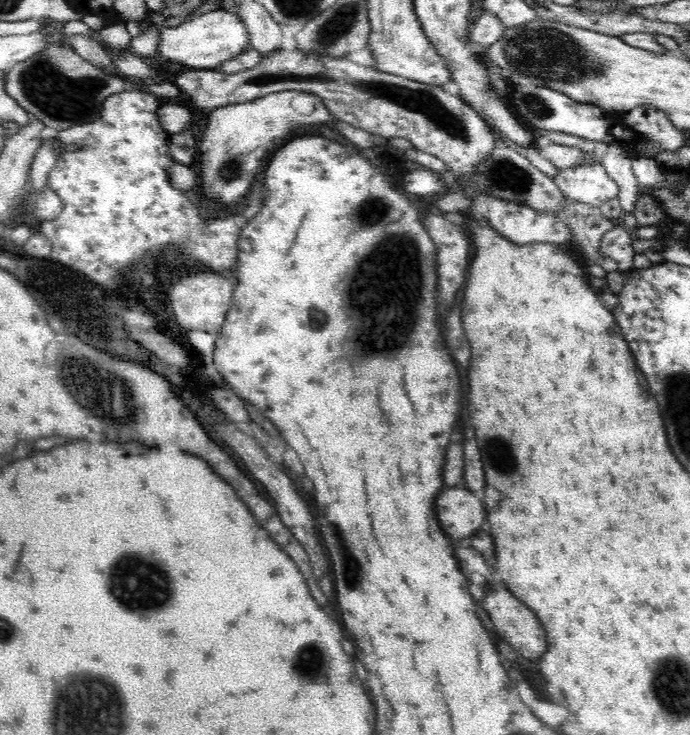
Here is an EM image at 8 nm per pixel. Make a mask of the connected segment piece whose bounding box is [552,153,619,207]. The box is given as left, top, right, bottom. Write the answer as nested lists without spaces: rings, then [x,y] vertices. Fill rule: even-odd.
[[[585,153],[586,162],[574,168],[558,168],[554,182],[564,193],[566,203],[582,202],[599,207],[603,202],[617,199],[618,185],[608,176],[601,159]]]

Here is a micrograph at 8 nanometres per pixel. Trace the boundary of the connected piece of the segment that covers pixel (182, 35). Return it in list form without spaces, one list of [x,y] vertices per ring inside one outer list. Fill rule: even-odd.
[[[220,8],[190,19],[190,21],[184,21],[177,27],[162,25],[160,32],[158,57],[166,62],[182,64],[190,69],[218,69],[218,66],[226,60],[238,56],[250,46],[248,33],[242,21],[234,13]]]

